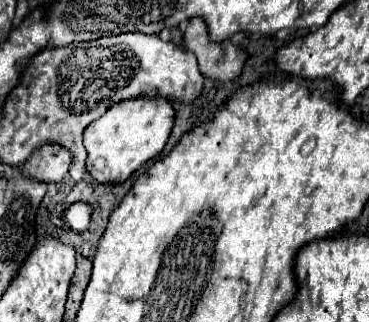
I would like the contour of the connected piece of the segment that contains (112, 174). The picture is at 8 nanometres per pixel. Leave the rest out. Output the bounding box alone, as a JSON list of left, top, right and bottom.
[83,101,175,185]

